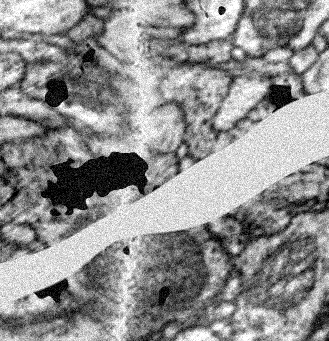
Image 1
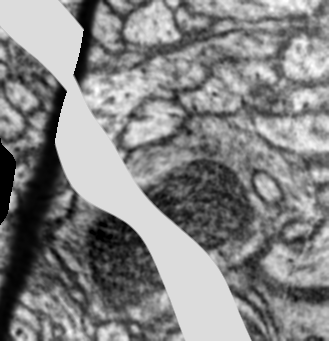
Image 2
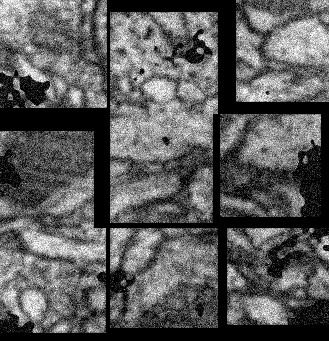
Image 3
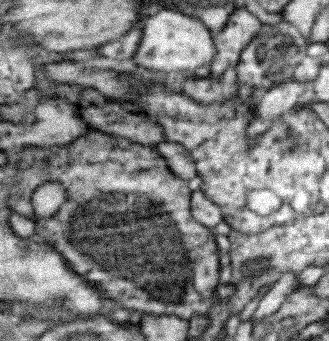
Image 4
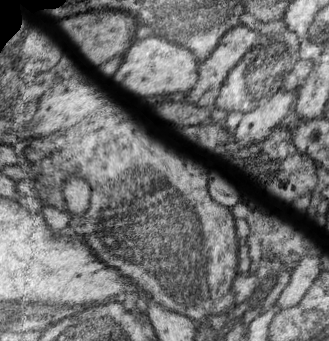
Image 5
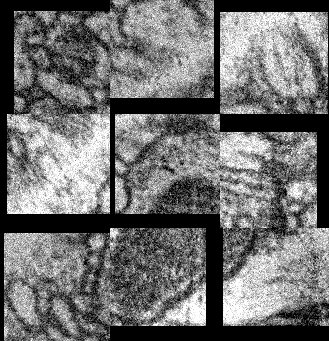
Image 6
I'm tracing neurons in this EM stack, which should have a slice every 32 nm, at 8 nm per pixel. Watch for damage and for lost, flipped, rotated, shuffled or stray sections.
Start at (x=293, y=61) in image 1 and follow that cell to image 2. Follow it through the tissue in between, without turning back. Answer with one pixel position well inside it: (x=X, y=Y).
(x=20, y=96)

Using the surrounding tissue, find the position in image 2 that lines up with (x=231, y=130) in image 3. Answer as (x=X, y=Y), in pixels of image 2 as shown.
(x=249, y=239)

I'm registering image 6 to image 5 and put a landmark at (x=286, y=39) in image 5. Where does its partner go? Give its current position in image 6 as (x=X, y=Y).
(x=59, y=30)

